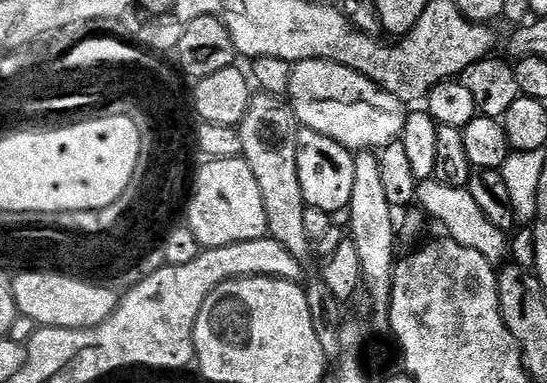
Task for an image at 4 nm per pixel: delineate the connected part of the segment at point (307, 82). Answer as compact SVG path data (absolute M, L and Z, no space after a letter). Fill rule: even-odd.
M314 59L297 61L293 65L288 93L301 127L325 134L351 152L379 150L403 135L408 113L405 101L340 63Z

